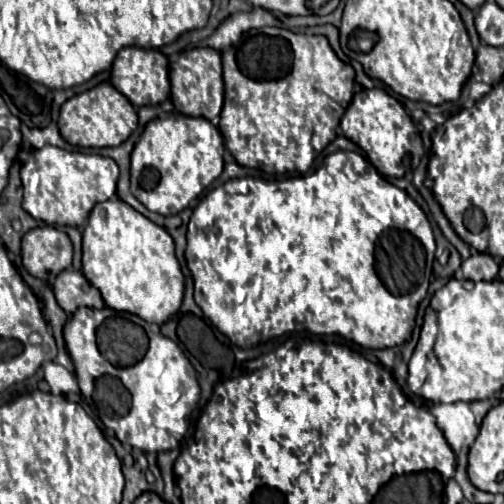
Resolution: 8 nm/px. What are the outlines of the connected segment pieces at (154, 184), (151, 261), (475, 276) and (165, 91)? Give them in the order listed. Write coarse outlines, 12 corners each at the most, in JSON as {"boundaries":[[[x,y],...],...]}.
{"boundaries":[[[205,118],[151,120],[131,154],[131,192],[185,210],[221,172]],[[123,200],[91,210],[81,272],[161,326],[185,276],[173,238]],[[485,252],[463,260],[467,280],[497,280],[499,264]],[[121,48],[111,84],[136,108],[170,96],[168,59]]]}

